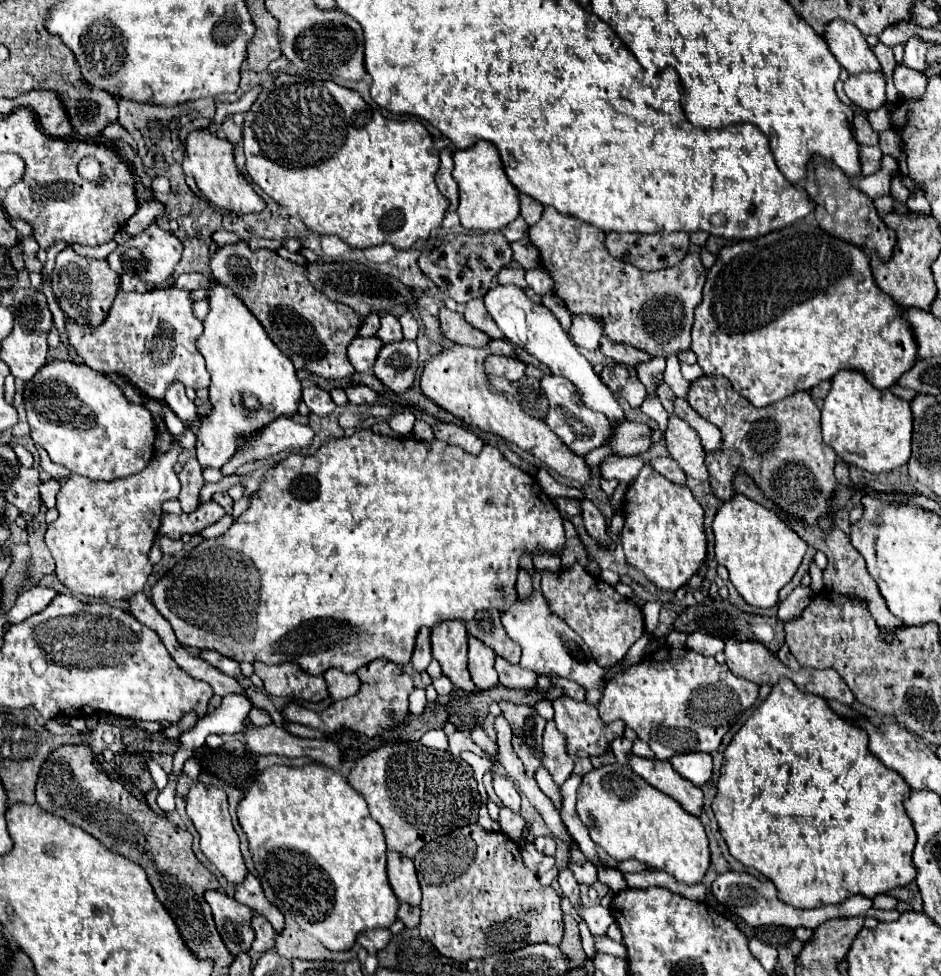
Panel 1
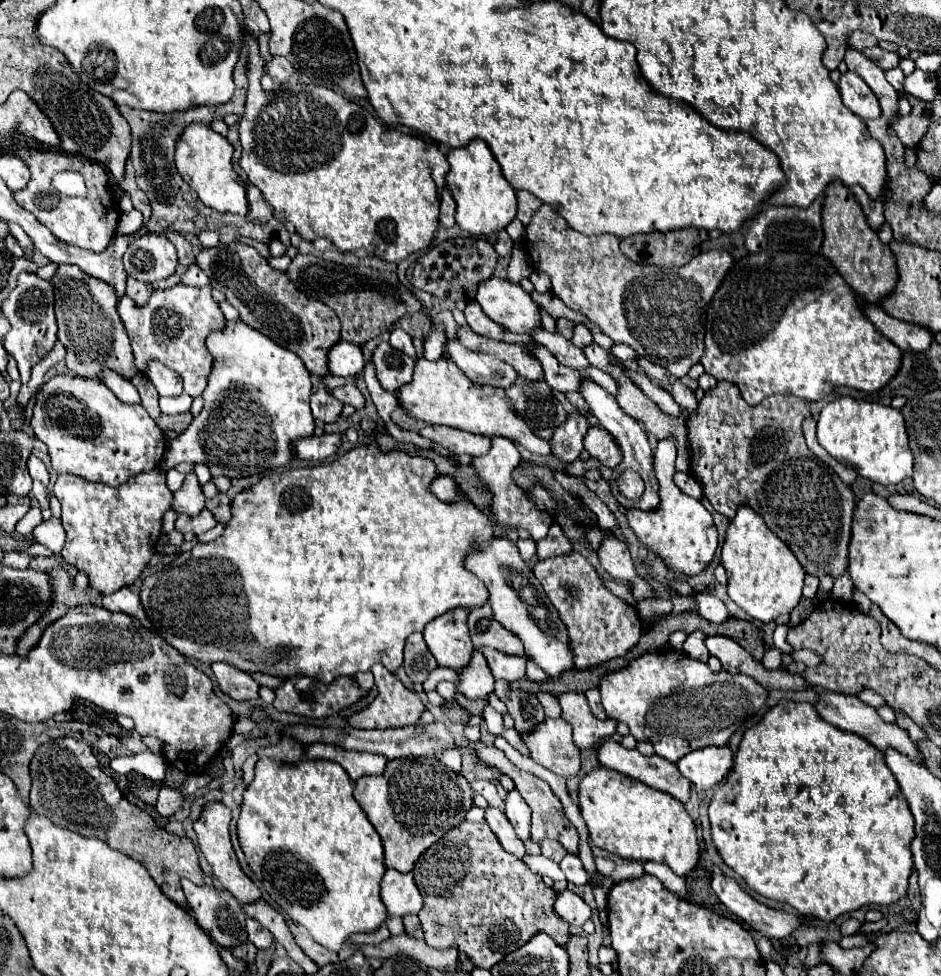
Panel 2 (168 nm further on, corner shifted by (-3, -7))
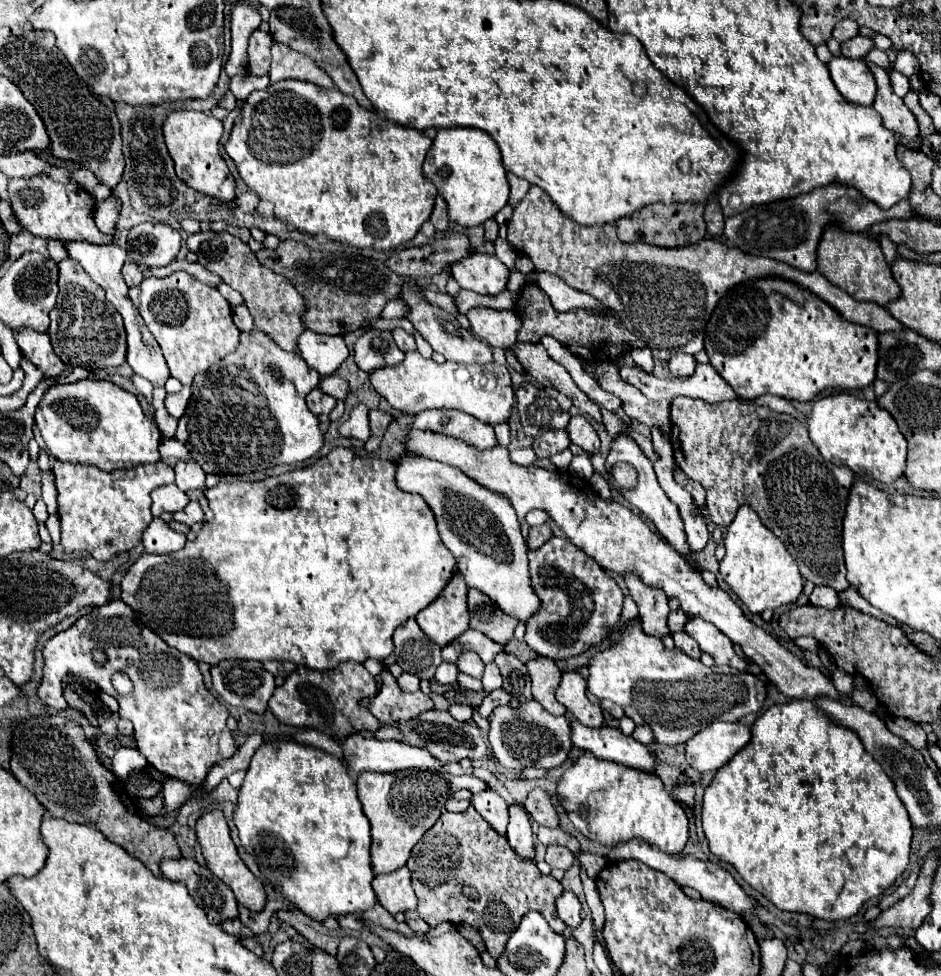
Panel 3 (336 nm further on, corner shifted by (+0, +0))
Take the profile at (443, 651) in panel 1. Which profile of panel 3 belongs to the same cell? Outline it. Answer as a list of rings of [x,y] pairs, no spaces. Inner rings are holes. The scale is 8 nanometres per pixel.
[[[458,574],[444,586],[444,592],[428,604],[420,614],[416,614],[418,626],[428,634],[428,638],[440,646],[450,644],[468,628],[468,608],[466,608],[468,586]]]

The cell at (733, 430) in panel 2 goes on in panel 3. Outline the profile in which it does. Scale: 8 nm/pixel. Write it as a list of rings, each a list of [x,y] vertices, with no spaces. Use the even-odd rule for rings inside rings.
[[[678,396],[670,402],[670,420],[674,460],[688,478],[704,486],[706,508],[714,524],[728,526],[738,508],[748,504],[760,516],[762,524],[788,546],[788,552],[794,556],[804,580],[810,580],[816,586],[830,586],[836,592],[850,588],[842,552],[842,520],[854,474],[844,466],[824,460],[812,444],[806,426],[798,418],[770,408],[760,408],[750,400],[706,404],[702,400]]]

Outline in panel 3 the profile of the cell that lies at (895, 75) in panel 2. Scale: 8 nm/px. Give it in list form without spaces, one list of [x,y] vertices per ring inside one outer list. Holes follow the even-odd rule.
[[[872,48],[866,56],[864,56],[864,62],[868,62],[868,64],[876,64],[878,68],[888,68],[888,56],[886,56],[886,52],[882,52],[882,50],[878,50],[878,48]]]

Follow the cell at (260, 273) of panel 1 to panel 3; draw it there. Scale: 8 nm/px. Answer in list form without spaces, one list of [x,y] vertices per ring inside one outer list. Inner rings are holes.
[[[228,232],[190,234],[186,238],[186,246],[190,252],[198,256],[198,262],[204,268],[222,276],[226,284],[230,284],[234,290],[238,290],[244,296],[244,302],[250,308],[250,314],[254,316],[254,324],[260,332],[264,330],[264,334],[268,334],[282,350],[296,352],[296,340],[304,332],[304,324],[300,320],[300,314],[304,312],[304,300],[296,292],[296,288],[288,284],[284,276],[278,276],[276,272],[264,268],[256,260],[248,244]]]

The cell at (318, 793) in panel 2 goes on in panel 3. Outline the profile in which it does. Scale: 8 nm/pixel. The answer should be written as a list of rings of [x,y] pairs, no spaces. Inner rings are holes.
[[[266,742],[262,744],[256,754],[252,756],[250,768],[246,772],[246,778],[242,782],[242,788],[238,792],[238,808],[234,810],[234,824],[240,832],[240,840],[242,846],[246,848],[246,852],[250,852],[258,866],[260,872],[264,874],[264,878],[270,882],[272,888],[276,888],[286,900],[290,900],[292,904],[296,904],[308,918],[322,922],[328,916],[342,916],[342,914],[354,914],[354,912],[364,912],[368,908],[372,908],[376,904],[376,894],[372,890],[372,880],[374,880],[374,872],[370,866],[370,822],[362,812],[362,804],[356,796],[356,780],[350,772],[348,766],[344,766],[336,756],[326,754],[320,748],[314,746],[306,746],[306,744],[296,744],[296,742]]]

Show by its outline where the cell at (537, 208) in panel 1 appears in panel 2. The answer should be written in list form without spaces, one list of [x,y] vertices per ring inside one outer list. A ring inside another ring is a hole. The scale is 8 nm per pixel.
[[[517,191],[517,201],[519,201],[519,209],[517,209],[517,219],[527,225],[531,223],[535,211],[539,211],[539,207],[543,205],[537,197],[533,197],[531,193],[527,191]]]

